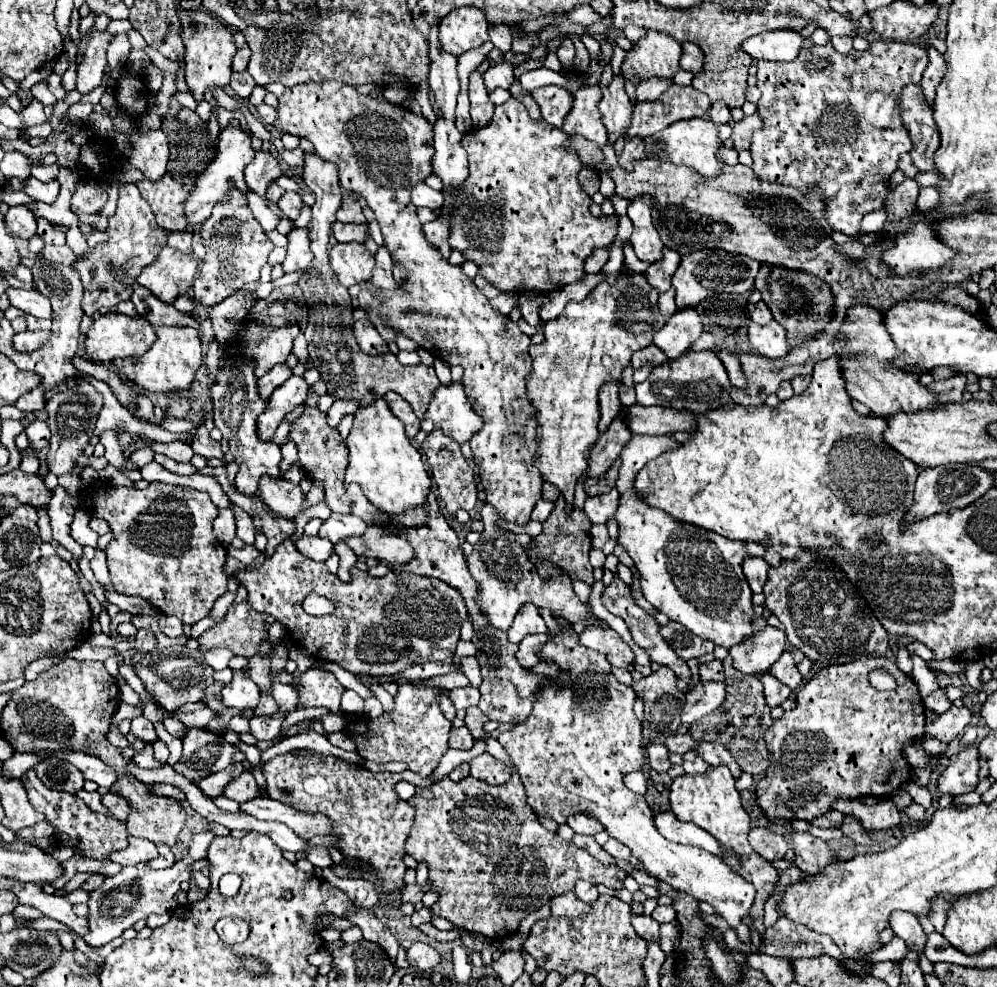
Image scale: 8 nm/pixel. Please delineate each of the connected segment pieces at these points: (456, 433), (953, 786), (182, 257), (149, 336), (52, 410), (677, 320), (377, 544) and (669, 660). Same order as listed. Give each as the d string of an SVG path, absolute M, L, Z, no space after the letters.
M452 382L450 386L438 386L434 400L422 420L422 430L428 432L428 422L440 428L446 436L452 436L458 444L470 442L470 438L482 428L482 418L474 414L464 394L464 386Z
M966 746L958 754L950 756L950 764L938 776L938 790L942 796L962 796L978 786L978 750Z
M164 248L158 254L156 262L142 270L142 274L138 276L138 284L148 288L158 300L172 304L178 296L190 290L196 268L198 262L188 254L174 248Z
M110 312L110 314L104 314L98 320L94 320L94 324L90 326L90 330L86 334L84 344L86 344L88 360L98 362L98 364L110 364L116 358L144 354L154 344L154 328L150 322L146 322L140 316L130 318L130 316L124 316L118 312Z
M76 374L74 388L68 388L60 394L54 394L46 402L46 412L48 412L46 424L50 426L50 432L52 432L50 452L48 452L46 464L48 464L48 470L58 476L60 486L64 486L70 494L78 494L82 490L82 478L72 474L72 470L76 466L76 458L84 452L88 440L92 438L100 410L102 410L102 394L88 380L84 380L82 374Z
M678 310L670 316L662 330L654 334L654 344L670 358L676 360L692 350L692 344L702 334L700 314L696 310Z
M366 530L366 534L358 538L348 538L346 544L354 550L356 556L364 558L380 558L388 564L408 564L414 560L416 552L408 544L404 536L386 538L386 534L378 534L378 530Z
M614 578L614 582L604 590L604 594L602 594L602 602L604 602L604 606L608 608L610 614L620 616L620 618L628 624L634 642L650 654L652 662L658 662L658 664L662 664L662 666L672 668L674 674L676 674L680 680L684 680L684 682L690 680L690 668L688 668L686 660L682 660L682 658L676 656L676 652L672 650L672 646L662 638L662 634L660 634L660 624L658 624L650 614L646 614L646 612L634 602L634 598L632 598L632 594L630 594L630 588L628 588L620 578Z

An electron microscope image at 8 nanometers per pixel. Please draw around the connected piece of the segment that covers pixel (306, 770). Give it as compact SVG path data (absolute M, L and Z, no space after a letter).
M312 750L300 760L298 754L288 752L272 758L264 766L268 796L296 810L328 816L332 822L330 834L338 838L334 848L338 848L344 858L372 866L378 872L376 878L380 882L380 892L392 894L406 886L406 866L402 858L406 854L404 842L410 834L415 810L407 801L398 798L394 784L386 782L384 774L386 772L370 772L364 766Z

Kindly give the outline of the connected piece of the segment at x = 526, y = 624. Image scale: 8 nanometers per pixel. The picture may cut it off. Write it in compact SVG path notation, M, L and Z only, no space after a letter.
M526 604L522 606L522 610L518 610L514 624L508 632L508 640L514 644L520 644L528 634L542 634L548 632L542 616L538 614L538 608L534 604Z

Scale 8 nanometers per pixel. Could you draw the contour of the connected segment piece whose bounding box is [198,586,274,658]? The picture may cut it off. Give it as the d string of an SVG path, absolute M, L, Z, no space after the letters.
M240 586L224 622L198 638L202 650L228 648L234 656L252 658L258 652L262 638L268 634L272 616L260 614L246 602L246 588Z

